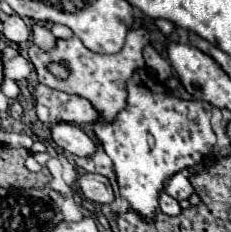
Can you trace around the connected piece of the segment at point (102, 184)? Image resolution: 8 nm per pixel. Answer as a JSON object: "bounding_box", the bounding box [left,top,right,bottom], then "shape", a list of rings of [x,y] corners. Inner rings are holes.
{"bounding_box":[78,173,114,205],"shape":[[[100,173],[80,175],[78,185],[80,185],[80,189],[88,201],[94,201],[100,205],[114,201],[114,189],[112,189],[110,181],[108,181],[108,177],[104,177]]]}

